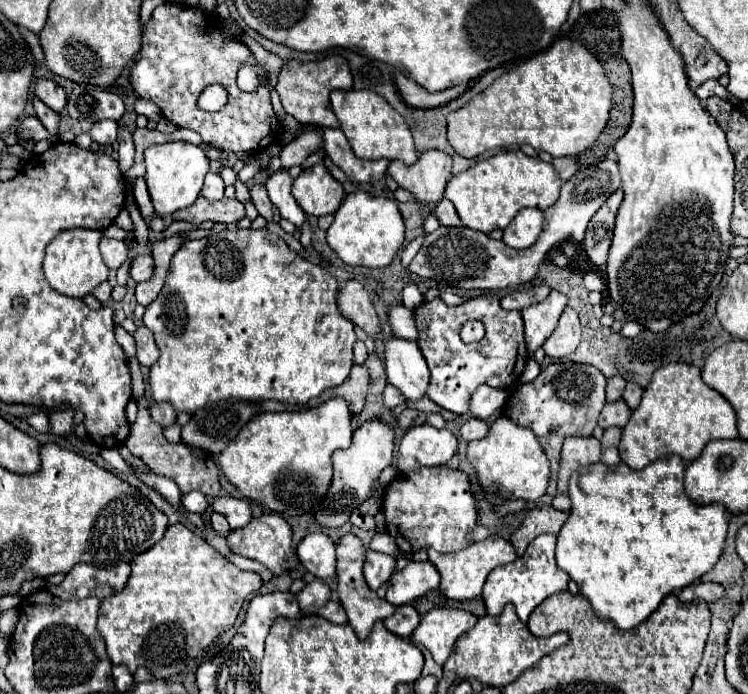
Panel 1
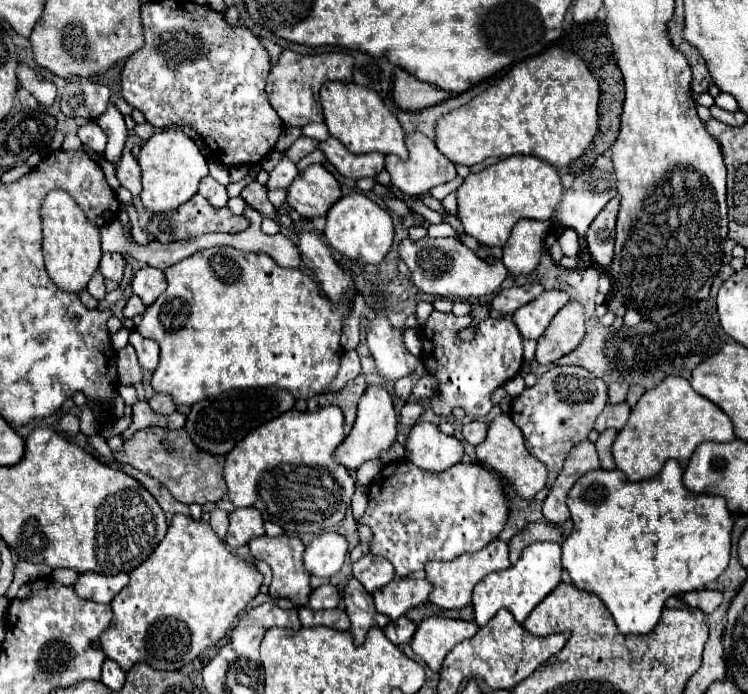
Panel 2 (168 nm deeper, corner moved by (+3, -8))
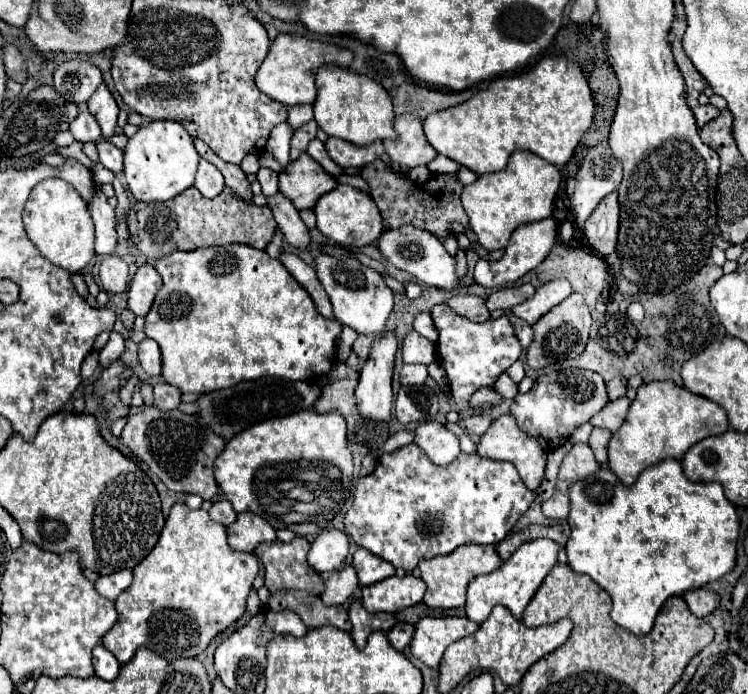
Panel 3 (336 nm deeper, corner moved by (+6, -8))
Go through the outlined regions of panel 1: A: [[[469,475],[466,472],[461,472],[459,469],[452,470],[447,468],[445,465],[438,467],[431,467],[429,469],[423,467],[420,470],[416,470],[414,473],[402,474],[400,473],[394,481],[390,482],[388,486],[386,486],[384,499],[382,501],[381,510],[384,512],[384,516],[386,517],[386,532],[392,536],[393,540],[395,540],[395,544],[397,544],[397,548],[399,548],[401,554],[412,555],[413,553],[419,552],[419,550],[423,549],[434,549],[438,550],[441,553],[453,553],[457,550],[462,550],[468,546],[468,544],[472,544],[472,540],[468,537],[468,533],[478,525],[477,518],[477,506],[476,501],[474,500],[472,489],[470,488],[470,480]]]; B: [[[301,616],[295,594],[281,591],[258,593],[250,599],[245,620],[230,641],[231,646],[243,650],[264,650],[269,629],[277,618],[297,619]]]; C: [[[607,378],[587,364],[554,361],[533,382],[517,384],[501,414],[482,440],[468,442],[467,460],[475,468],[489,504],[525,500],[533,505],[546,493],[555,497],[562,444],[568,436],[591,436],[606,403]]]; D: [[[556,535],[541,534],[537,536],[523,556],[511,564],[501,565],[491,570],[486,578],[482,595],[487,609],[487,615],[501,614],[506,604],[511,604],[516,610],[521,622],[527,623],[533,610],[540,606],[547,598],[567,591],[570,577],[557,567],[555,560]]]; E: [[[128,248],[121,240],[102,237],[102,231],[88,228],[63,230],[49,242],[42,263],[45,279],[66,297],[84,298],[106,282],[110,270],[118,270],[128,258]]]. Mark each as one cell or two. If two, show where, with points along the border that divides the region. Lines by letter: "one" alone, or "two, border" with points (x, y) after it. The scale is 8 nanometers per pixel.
A: one
B: one
C: two, border (501, 414), (534, 433), (549, 462), (546, 492)
D: one
E: two, border (102, 237), (97, 245), (104, 263), (110, 269)

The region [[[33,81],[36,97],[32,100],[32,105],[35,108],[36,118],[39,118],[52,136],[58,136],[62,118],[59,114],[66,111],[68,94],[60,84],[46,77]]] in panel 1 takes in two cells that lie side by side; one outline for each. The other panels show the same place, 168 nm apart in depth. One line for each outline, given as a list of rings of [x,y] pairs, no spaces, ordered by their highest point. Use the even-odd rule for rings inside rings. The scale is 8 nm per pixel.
[[[46,77],[35,79],[34,93],[36,98],[43,101],[48,108],[54,112],[65,113],[67,107],[67,96],[63,87]]]
[[[34,97],[32,101],[32,105],[35,108],[34,111],[36,112],[36,118],[39,118],[39,121],[45,126],[45,129],[47,129],[52,136],[60,135],[59,126],[62,118],[61,115],[59,115],[60,113],[54,112],[54,110],[48,108],[39,98]]]

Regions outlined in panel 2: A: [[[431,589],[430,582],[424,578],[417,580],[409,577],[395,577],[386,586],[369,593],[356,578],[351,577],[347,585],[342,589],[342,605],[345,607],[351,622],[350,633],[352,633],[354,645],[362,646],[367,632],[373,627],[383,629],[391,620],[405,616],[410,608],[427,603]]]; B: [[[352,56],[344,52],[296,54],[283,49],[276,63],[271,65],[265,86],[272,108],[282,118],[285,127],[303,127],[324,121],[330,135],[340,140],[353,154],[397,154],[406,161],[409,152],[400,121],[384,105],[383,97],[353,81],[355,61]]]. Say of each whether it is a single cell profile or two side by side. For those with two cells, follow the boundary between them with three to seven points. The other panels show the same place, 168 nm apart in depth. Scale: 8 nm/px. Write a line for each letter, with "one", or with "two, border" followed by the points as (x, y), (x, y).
A: two, border (371, 593), (373, 606), (391, 619)
B: two, border (352, 81), (329, 80), (320, 87), (318, 99), (324, 120)

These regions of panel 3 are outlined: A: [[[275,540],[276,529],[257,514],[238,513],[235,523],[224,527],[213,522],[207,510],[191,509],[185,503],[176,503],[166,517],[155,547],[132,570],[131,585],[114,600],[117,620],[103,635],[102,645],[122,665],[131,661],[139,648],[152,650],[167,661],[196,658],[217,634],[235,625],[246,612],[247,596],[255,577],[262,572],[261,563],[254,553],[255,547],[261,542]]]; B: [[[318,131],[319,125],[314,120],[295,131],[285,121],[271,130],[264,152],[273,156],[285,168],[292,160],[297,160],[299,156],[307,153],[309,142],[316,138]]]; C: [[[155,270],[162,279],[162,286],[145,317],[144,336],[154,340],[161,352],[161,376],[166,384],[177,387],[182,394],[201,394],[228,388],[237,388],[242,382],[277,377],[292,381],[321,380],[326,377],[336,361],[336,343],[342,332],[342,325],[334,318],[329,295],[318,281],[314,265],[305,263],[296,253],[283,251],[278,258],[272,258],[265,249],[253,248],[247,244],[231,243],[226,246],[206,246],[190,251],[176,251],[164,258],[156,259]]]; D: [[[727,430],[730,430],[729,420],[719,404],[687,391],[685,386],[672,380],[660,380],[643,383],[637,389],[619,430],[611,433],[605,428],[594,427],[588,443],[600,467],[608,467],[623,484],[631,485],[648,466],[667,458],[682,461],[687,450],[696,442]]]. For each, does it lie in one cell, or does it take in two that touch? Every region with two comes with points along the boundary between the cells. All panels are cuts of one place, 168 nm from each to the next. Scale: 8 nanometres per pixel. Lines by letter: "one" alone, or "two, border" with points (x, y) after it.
A: two, border (226, 527), (226, 541), (233, 549), (253, 553)
B: two, border (293, 131), (289, 140), (289, 155), (292, 159)
C: two, border (279, 259), (280, 263), (308, 293), (319, 312), (328, 317), (333, 317)
D: two, border (612, 433), (607, 446), (608, 466)

